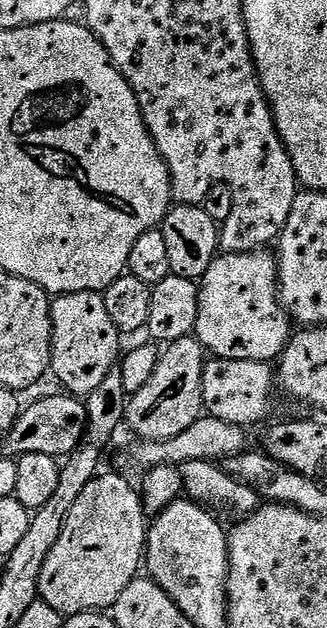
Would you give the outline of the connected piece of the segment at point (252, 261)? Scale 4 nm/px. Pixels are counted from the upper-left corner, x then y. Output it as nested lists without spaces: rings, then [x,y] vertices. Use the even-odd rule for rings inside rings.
[[[267,249],[255,250],[249,254],[226,254],[221,253],[210,264],[210,268],[206,268],[203,278],[199,279],[198,285],[200,288],[200,295],[198,296],[198,320],[196,321],[196,328],[194,337],[204,345],[205,351],[209,355],[225,358],[226,360],[254,360],[255,362],[267,362],[269,364],[275,363],[280,357],[280,353],[286,348],[288,341],[292,339],[294,333],[294,323],[288,317],[288,313],[284,310],[284,305],[280,302],[280,292],[278,289],[278,279],[276,277],[276,258],[273,255],[268,255]]]

